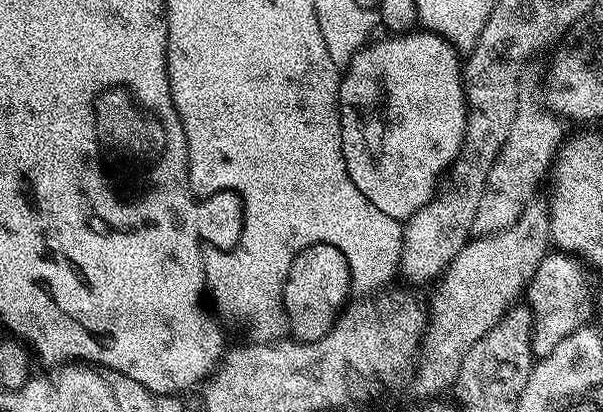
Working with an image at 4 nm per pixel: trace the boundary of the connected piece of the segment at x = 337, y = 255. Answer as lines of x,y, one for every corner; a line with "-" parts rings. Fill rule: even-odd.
316,243
305,247
297,255
291,265
283,299
290,334
298,342
318,340
330,331
341,308
348,302
351,293
351,276
346,255
330,243

